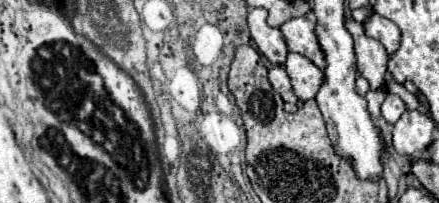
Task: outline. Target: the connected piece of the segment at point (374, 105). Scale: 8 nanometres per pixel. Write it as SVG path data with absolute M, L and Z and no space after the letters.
M369 90L365 94L365 100L367 100L367 108L369 108L369 114L373 120L377 120L381 116L381 104L383 104L383 98L385 98L385 92L383 90Z

